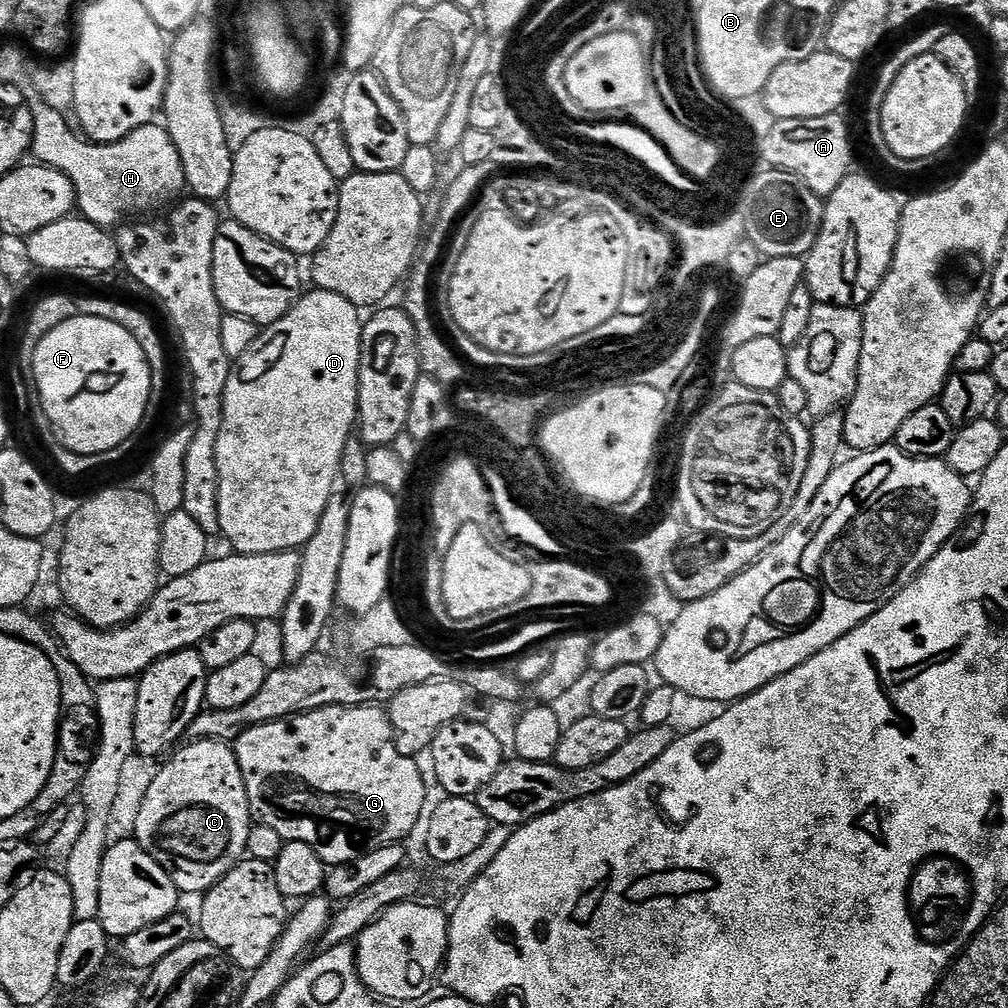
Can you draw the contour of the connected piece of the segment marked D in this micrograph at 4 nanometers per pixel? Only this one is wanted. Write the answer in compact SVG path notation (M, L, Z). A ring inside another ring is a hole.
M319 290L311 291L305 291L297 304L282 319L267 325L261 331L254 346L250 346L250 350L242 354L242 358L233 367L230 378L226 382L222 430L218 434L218 446L216 447L218 482L220 483L218 486L218 518L223 539L228 539L236 547L233 549L241 556L303 549L304 543L318 530L318 518L322 518L322 510L326 510L326 506L334 499L335 492L332 491L336 488L336 480L338 484L342 454L346 450L346 442L354 435L354 429L358 424L356 407L360 385L361 309L338 294Z

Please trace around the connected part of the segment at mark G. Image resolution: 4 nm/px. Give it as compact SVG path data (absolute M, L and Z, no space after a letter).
M380 706L367 708L319 708L307 712L304 716L293 716L291 720L275 720L257 728L243 732L234 742L236 761L242 770L242 778L246 782L248 804L252 808L252 815L257 821L282 834L285 842L306 842L322 858L325 865L335 866L354 862L362 858L362 854L385 848L388 844L399 844L407 841L407 836L416 828L416 823L425 815L424 812L424 776L420 773L417 761L411 756L398 754L398 746L392 741L392 724L388 720L387 711Z

